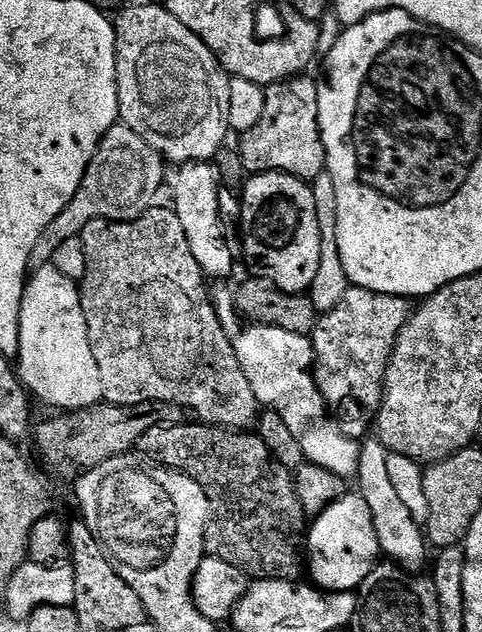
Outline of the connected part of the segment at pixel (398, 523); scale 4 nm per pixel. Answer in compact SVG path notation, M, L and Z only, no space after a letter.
M370 436L366 443L363 441L360 446L360 460L356 475L356 483L358 482L359 486L357 489L368 504L368 512L372 512L372 524L376 524L379 551L389 561L411 572L418 572L423 569L421 566L426 562L428 539L423 527L412 518L391 483L391 477L388 476L388 458L387 448L377 436Z

